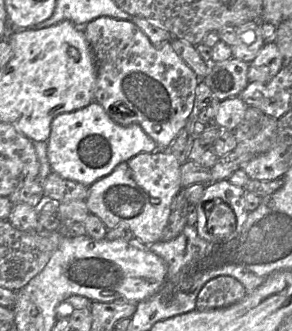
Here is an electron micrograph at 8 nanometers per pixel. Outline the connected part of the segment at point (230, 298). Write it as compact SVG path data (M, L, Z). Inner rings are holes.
M218 276L202 287L196 299L196 309L225 308L238 303L246 295L246 289L237 279L231 276Z

